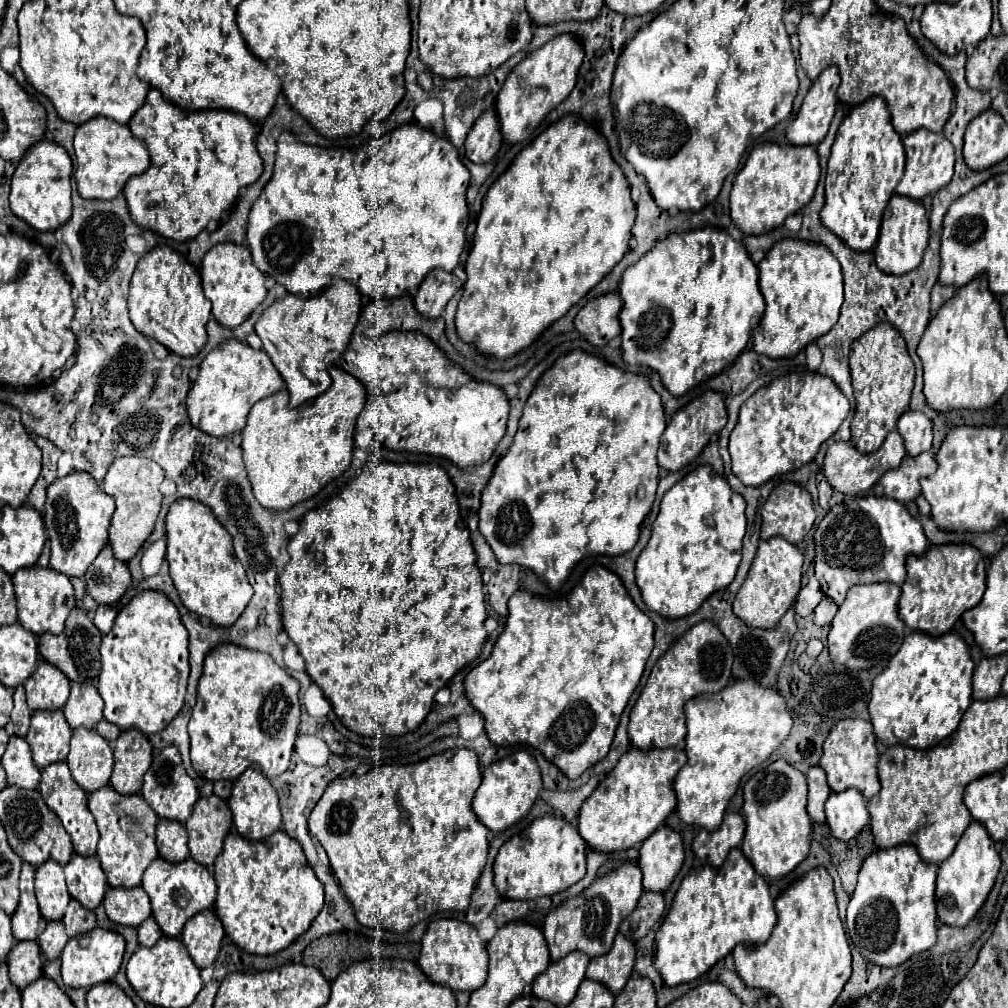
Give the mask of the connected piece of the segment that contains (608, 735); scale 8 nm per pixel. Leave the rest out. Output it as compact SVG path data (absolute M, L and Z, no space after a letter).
M594 566L586 572L586 576L578 582L578 586L574 588L572 594L568 594L568 598L562 598L562 600L556 600L556 602L550 602L550 600L544 600L540 596L534 596L530 592L516 592L510 600L508 600L508 618L506 618L506 626L504 626L504 632L498 636L494 648L492 648L492 654L490 658L486 658L482 664L478 664L476 668L472 668L464 680L464 686L466 686L466 698L470 700L470 704L476 708L476 712L482 714L484 718L484 726L486 726L486 734L490 738L492 744L496 746L512 746L512 744L530 744L534 748L538 748L544 758L548 762L552 762L554 766L558 766L558 770L574 780L578 778L582 772L586 772L590 766L594 766L596 762L600 762L608 750L610 750L610 744L614 740L614 730L618 726L618 720L620 720L620 714L622 710L626 708L632 692L636 690L636 686L640 684L640 678L644 674L644 666L646 666L646 660L654 648L654 624L652 620L630 600L626 588L622 588L622 582L618 580L618 576L610 570L606 570L604 566Z

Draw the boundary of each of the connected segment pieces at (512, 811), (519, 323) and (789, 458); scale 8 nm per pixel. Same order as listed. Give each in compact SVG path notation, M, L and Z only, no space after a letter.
M516 752L508 758L490 764L484 770L482 784L472 800L472 810L486 828L490 828L492 832L504 832L530 812L540 790L542 790L542 776L536 760L528 752Z
M568 114L568 116L560 118L558 124L552 124L548 130L544 130L538 138L534 138L520 152L514 166L490 186L490 190L486 192L486 196L482 200L482 210L476 218L478 228L476 228L474 240L472 240L468 260L466 260L468 280L464 284L464 294L460 298L458 312L456 312L456 332L458 332L460 340L466 344L472 344L480 354L492 356L498 360L512 358L520 350L528 348L548 326L552 326L556 320L560 320L580 298L584 298L622 260L622 256L628 250L628 240L632 236L630 228L634 224L634 218L636 218L636 206L630 198L630 186L628 186L620 166L612 160L606 138L592 124L588 124L586 120L582 120L576 114Z
M814 372L788 374L758 388L742 406L738 424L730 434L728 450L734 476L738 476L742 484L760 486L774 476L782 476L812 462L820 444L834 436L848 416L848 410L848 398L838 392L834 380Z

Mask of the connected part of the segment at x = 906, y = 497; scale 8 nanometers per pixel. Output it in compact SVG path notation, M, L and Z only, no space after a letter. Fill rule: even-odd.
M926 452L922 456L904 456L898 468L886 472L880 478L880 484L884 486L886 496L900 502L912 502L920 496L920 478L932 476L934 472L936 460L932 452Z

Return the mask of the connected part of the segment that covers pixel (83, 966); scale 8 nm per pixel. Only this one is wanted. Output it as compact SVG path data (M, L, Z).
M94 928L94 932L90 932L90 944L86 948L82 948L76 938L72 938L64 946L62 956L60 956L64 984L70 988L92 988L96 984L110 982L122 964L124 946L126 946L126 942L122 940L122 936L118 936L118 932L110 932L110 930L102 930L102 928Z

